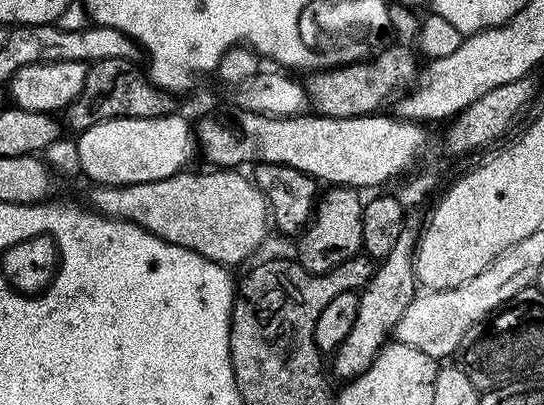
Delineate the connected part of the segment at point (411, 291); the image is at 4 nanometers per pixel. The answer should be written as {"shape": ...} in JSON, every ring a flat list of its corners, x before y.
{"shape":[[412,218,405,219,402,234,398,234,394,250,390,250,390,254,386,254,386,258,375,265,368,283,359,289,360,301,354,326,350,329,350,334,346,334,346,342,342,342,342,346,338,346,331,357,331,360,333,359,332,368,330,364,331,375,333,377,336,375,340,382,353,380,355,376,361,376,368,369,380,349,389,343,390,337,396,331,398,318,406,314,406,306,410,306,412,299,417,296,416,245,420,234,418,224,416,228]]}

